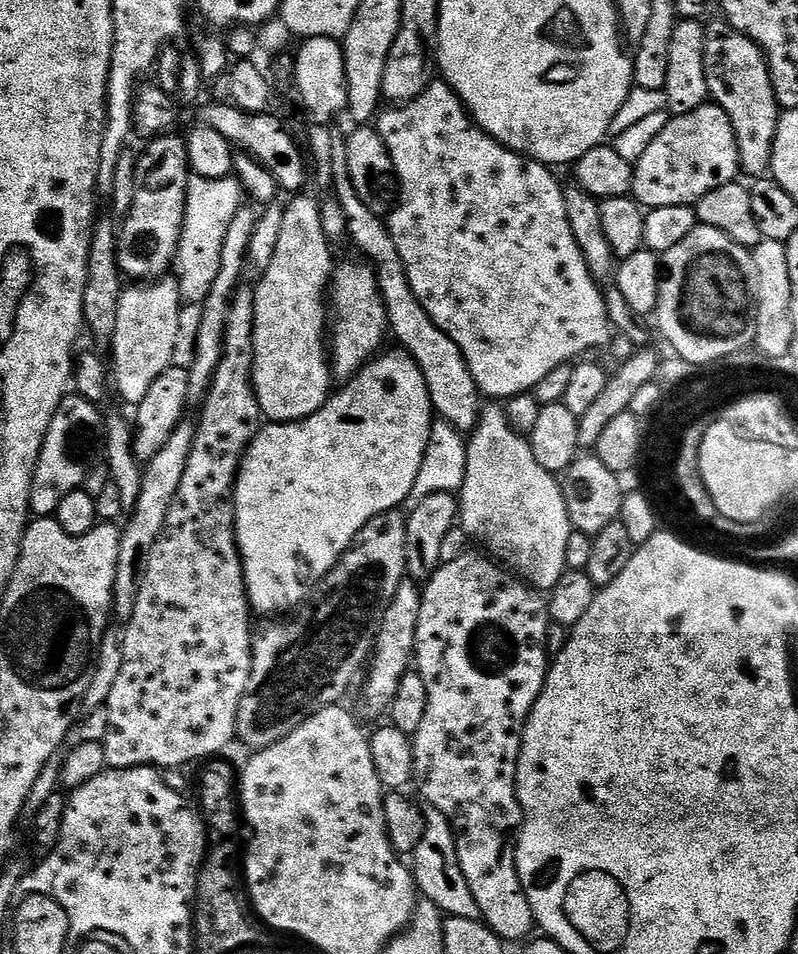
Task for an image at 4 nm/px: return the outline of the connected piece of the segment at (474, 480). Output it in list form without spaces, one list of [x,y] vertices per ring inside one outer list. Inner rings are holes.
[[[492,406],[496,408],[485,407],[480,413],[480,421],[476,424],[476,429],[467,437],[468,457],[466,458],[466,478],[464,485],[460,487],[458,493],[458,503],[460,505],[459,523],[468,531],[469,537],[473,541],[476,540],[487,550],[501,565],[507,566],[513,573],[519,574],[531,587],[537,590],[550,590],[558,582],[558,578],[562,578],[562,574],[566,571],[566,542],[570,538],[570,534],[574,530],[568,511],[566,510],[566,502],[564,501],[564,489],[561,481],[557,479],[553,473],[548,472],[542,466],[538,466],[538,462],[534,458],[532,448],[529,446],[527,439],[518,435],[512,429],[510,422],[506,418],[503,407]]]

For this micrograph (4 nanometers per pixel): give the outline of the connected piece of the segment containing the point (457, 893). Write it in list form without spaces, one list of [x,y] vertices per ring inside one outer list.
[[[425,807],[423,813],[422,842],[418,844],[414,853],[416,864],[411,865],[419,895],[430,901],[445,917],[457,916],[458,918],[480,920],[478,902],[474,902],[474,894],[470,894],[470,886],[466,883],[466,874],[462,874],[462,862],[458,862],[456,835],[452,833],[450,822],[437,808]]]

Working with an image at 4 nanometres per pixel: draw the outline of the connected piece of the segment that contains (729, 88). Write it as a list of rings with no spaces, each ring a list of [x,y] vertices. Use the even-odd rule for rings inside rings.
[[[723,18],[707,21],[704,34],[704,69],[708,83],[708,95],[711,103],[718,105],[730,118],[734,126],[734,134],[738,142],[738,158],[740,159],[741,173],[746,177],[760,178],[771,169],[772,147],[780,121],[781,106],[776,100],[776,88],[772,85],[772,75],[768,69],[768,60],[764,51],[748,36],[736,32]]]

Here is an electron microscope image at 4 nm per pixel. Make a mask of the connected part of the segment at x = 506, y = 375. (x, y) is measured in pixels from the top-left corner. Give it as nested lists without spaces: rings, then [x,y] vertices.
[[[443,78],[433,79],[432,84],[426,86],[426,90],[422,90],[422,94],[418,94],[418,98],[414,98],[408,104],[392,106],[389,107],[389,109],[389,112],[384,110],[379,113],[378,121],[380,120],[380,124],[378,123],[378,131],[384,140],[384,145],[390,150],[390,158],[396,167],[396,179],[400,186],[400,194],[396,207],[392,209],[386,220],[388,232],[394,238],[394,246],[398,246],[398,254],[402,254],[402,262],[406,266],[406,274],[410,278],[410,286],[414,290],[418,302],[422,302],[426,314],[430,314],[430,318],[434,318],[434,326],[438,326],[438,330],[442,330],[442,334],[449,336],[451,340],[454,341],[454,346],[458,346],[458,350],[462,350],[462,358],[466,362],[466,366],[470,366],[470,374],[474,374],[477,389],[479,389],[485,397],[493,396],[493,398],[496,399],[493,401],[506,402],[511,396],[517,396],[523,392],[532,392],[538,386],[538,382],[542,382],[542,378],[546,378],[546,374],[571,365],[573,361],[580,358],[575,358],[575,356],[580,356],[583,352],[590,351],[591,348],[597,347],[596,349],[599,349],[601,346],[607,345],[610,340],[610,325],[608,323],[608,311],[604,305],[604,292],[598,281],[590,274],[590,270],[586,266],[586,258],[582,258],[582,250],[578,250],[578,242],[574,242],[574,230],[570,230],[570,218],[566,214],[564,188],[562,184],[556,181],[556,176],[552,173],[555,171],[547,164],[540,164],[536,160],[530,160],[527,156],[522,156],[519,152],[502,146],[493,136],[482,131],[481,128],[472,121],[471,116],[468,115],[468,110],[464,107],[464,103],[458,98],[456,91],[454,91]]]

